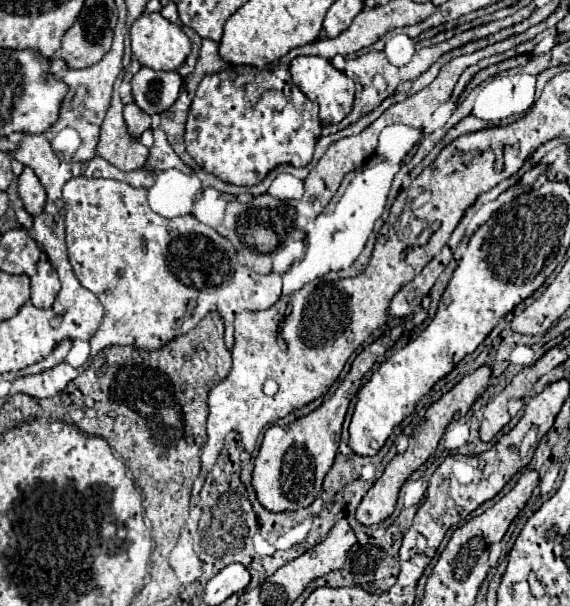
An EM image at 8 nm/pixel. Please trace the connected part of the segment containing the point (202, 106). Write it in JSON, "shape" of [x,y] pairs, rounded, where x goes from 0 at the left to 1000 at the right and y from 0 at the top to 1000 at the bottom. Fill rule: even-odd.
{"shape":[[[486,102],[468,106],[461,116],[451,116],[447,109],[398,109],[353,132],[328,191],[325,241],[360,284],[412,307],[447,307],[493,271],[532,277],[546,267],[553,234],[563,224],[563,198],[556,185],[556,172],[514,139],[504,109]]]}

